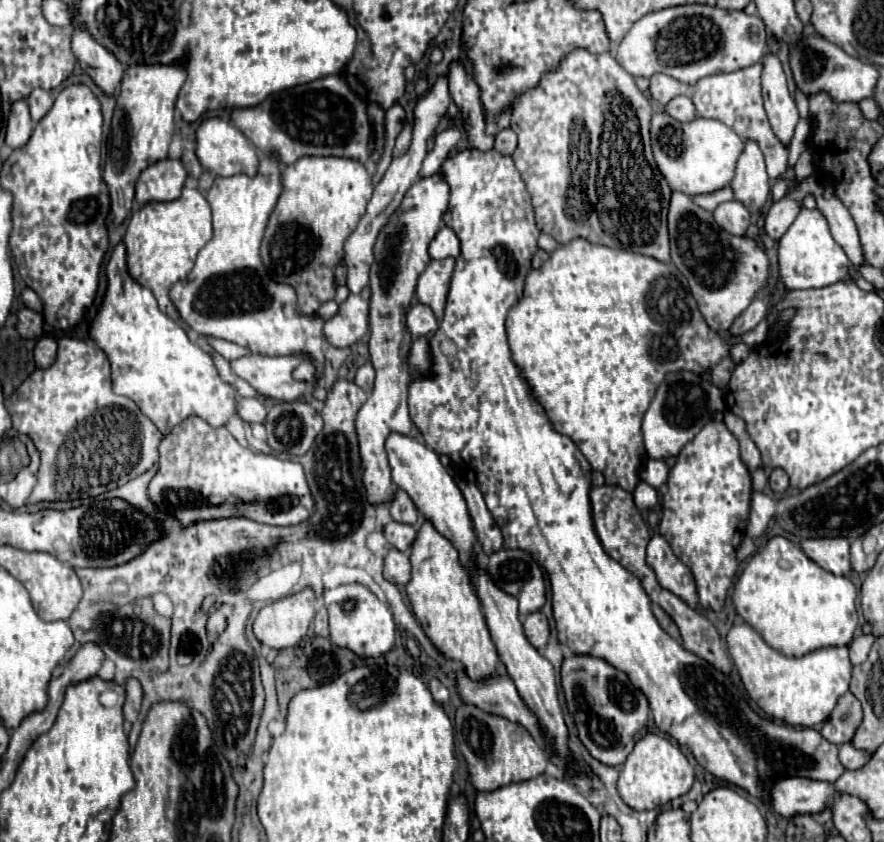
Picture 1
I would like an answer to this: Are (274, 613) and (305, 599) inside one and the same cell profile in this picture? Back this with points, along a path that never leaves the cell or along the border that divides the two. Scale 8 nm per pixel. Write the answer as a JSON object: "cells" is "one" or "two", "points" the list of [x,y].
{"cells":"one","points":[[293,615]]}

